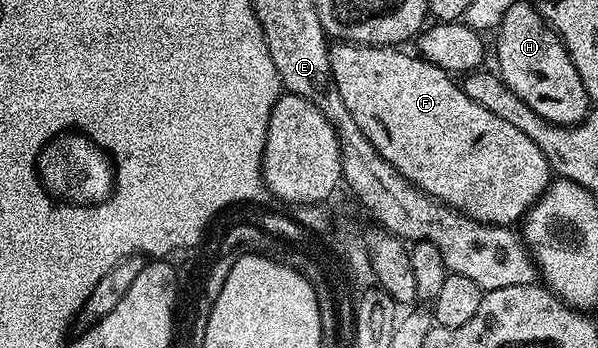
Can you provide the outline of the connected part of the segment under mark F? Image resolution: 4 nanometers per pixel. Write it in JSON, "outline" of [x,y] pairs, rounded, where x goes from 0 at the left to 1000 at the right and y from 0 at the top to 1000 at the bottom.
{"outline":[[[560,121],[550,147],[557,236],[570,259],[577,316],[590,328],[604,385],[630,420],[630,443],[706,552],[779,609],[788,632],[855,649],[880,621],[921,532],[925,497],[911,443],[905,443],[905,420],[865,362],[844,351],[844,339],[811,316],[811,305],[798,305],[756,210],[724,190],[699,155],[667,149],[674,144],[661,132]]]}

